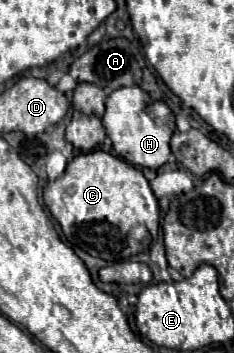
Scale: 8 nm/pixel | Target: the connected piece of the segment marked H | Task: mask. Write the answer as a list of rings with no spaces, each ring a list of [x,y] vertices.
[[[120,87],[120,89],[112,91],[106,99],[106,113],[102,117],[102,125],[108,133],[108,137],[112,139],[114,151],[122,159],[126,159],[132,165],[158,169],[170,157],[170,137],[176,131],[176,125],[174,125],[174,113],[164,103],[160,103],[160,107],[158,107],[160,119],[156,121],[150,115],[152,103],[154,103],[154,99],[144,89],[140,89],[140,87]]]

